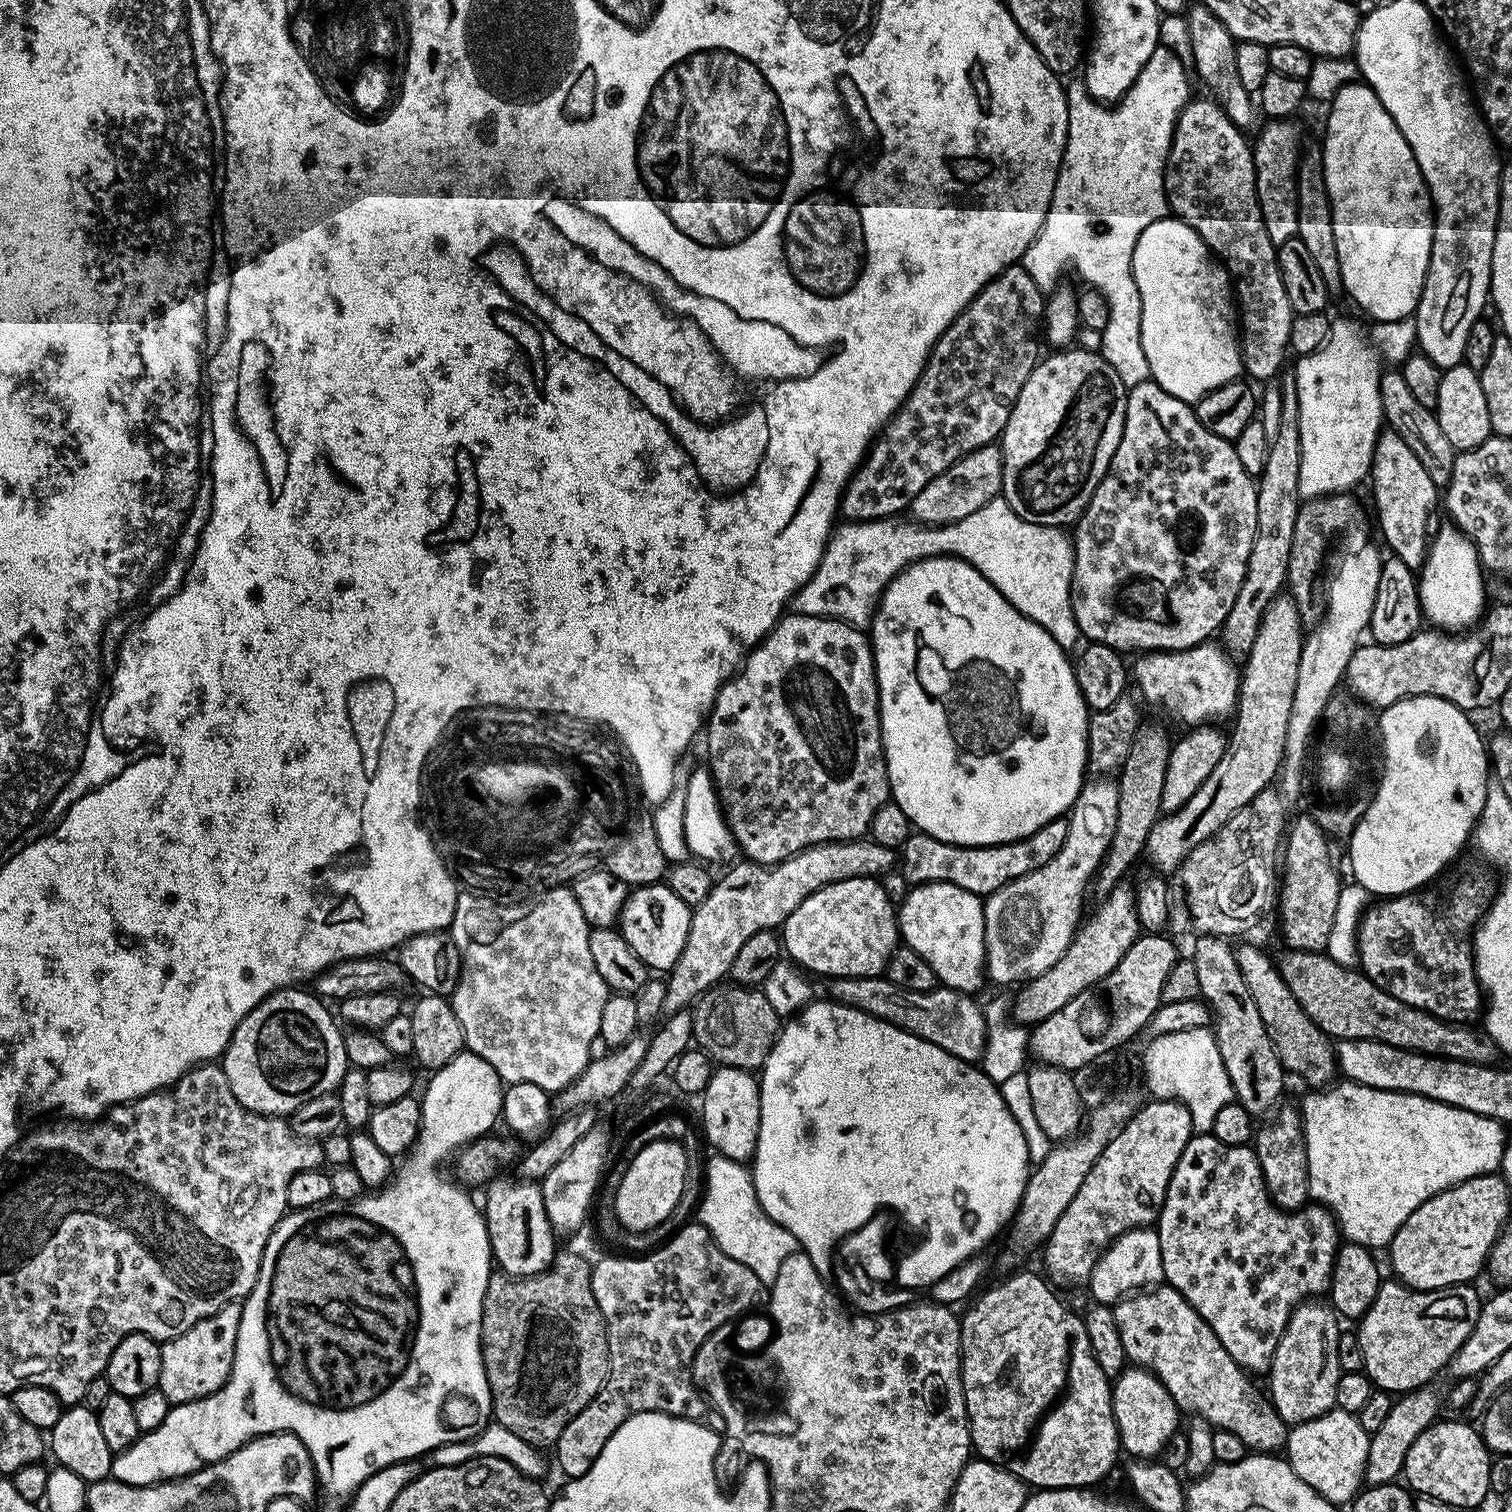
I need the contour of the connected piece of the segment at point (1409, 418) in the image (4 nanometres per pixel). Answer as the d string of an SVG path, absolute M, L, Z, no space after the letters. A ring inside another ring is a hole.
M1399 370L1385 371L1381 375L1380 397L1387 427L1397 432L1402 442L1406 442L1410 450L1414 450L1418 462L1422 462L1423 468L1426 469L1426 474L1430 474L1430 482L1434 482L1437 486L1447 486L1450 482L1450 474L1454 470L1457 449L1453 448L1450 438L1442 434L1442 426L1436 420L1435 411L1422 406L1422 402L1414 398L1414 394L1406 387L1406 378L1402 378Z

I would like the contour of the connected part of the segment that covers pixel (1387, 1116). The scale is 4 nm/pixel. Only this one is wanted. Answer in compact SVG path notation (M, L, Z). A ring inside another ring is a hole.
M1340 1082L1307 1094L1298 1107L1304 1121L1310 1174L1308 1194L1335 1216L1345 1241L1373 1250L1387 1249L1402 1222L1422 1202L1475 1176L1491 1176L1501 1171L1504 1147L1510 1136L1504 1133L1506 1128L1501 1121L1489 1116L1439 1104L1418 1094L1387 1092L1351 1082Z

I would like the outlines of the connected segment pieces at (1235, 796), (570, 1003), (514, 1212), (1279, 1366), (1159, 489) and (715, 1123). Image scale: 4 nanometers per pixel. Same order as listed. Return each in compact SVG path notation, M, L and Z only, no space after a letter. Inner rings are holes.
M1278 594L1269 604L1266 606L1266 610L1262 614L1262 622L1258 626L1258 634L1254 638L1254 646L1250 650L1250 654L1243 661L1242 675L1240 678L1240 698L1236 702L1236 711L1234 713L1234 721L1236 725L1232 728L1232 736L1227 737L1226 747L1222 758L1218 762L1218 766L1214 766L1214 770L1210 770L1210 774L1206 778L1206 782L1202 782L1202 786L1198 786L1198 790L1194 794L1194 798L1190 798L1190 802L1186 802L1186 806L1182 806L1176 812L1171 814L1161 815L1157 823L1149 832L1149 838L1146 847L1146 859L1152 864L1151 867L1155 871L1161 874L1175 873L1176 869L1180 867L1180 863L1183 862L1184 857L1190 854L1190 850L1194 850L1202 842L1211 840L1220 827L1223 826L1229 818L1234 814L1238 814L1238 810L1242 810L1242 806L1246 806L1254 797L1263 790L1263 788L1269 787L1277 779L1278 773L1282 768L1282 761L1284 759L1284 747L1286 746L1286 730L1290 726L1290 706L1294 706L1294 686L1298 686L1298 662L1300 661L1300 655L1304 649L1304 641L1306 639L1305 633L1300 633L1300 619L1302 619L1302 613L1299 608L1296 607L1294 601L1292 601L1291 595Z
M571 887L552 888L541 891L540 896L525 912L512 912L512 904L489 900L488 897L473 894L464 890L457 895L454 918L450 925L450 935L454 946L458 946L460 955L460 977L455 990L450 997L454 1014L458 1014L458 1022L462 1022L462 1034L467 1051L472 1052L478 1058L490 1062L494 1070L500 1075L505 1085L518 1082L534 1082L534 1086L542 1086L542 1090L549 1094L560 1092L566 1086L570 1086L593 1059L591 1044L597 1043L600 1035L600 1023L602 1022L602 1006L606 1006L610 990L606 982L602 982L602 974L598 974L598 966L594 966L594 957L590 955L590 938L588 937L590 926L582 914L582 909L574 898Z
M523 1178L493 1179L487 1185L488 1197L482 1200L482 1211L488 1222L495 1267L505 1276L533 1276L552 1265L558 1251L557 1237L546 1218L546 1206L540 1184Z
M1309 1298L1292 1311L1266 1373L1272 1409L1289 1426L1310 1422L1336 1407L1336 1387L1342 1375L1338 1366L1338 1338L1342 1328L1336 1325L1335 1311L1327 1303L1320 1303L1324 1302Z
M1153 379L1146 382L1138 382L1138 386L1128 389L1128 401L1126 402L1126 418L1122 438L1118 442L1118 450L1114 450L1114 458L1108 467L1108 473L1098 482L1090 502L1080 519L1074 525L1071 533L1072 553L1074 554L1074 570L1072 571L1072 609L1074 618L1080 627L1081 637L1093 644L1105 644L1116 649L1121 654L1143 654L1145 652L1182 652L1186 648L1195 648L1196 645L1205 643L1209 638L1221 631L1226 614L1230 614L1230 606L1234 606L1234 598L1238 598L1238 590L1242 590L1242 582L1246 578L1246 566L1250 558L1250 550L1254 546L1256 537L1256 523L1258 522L1258 498L1256 497L1257 481L1246 470L1242 470L1242 462L1236 453L1236 445L1231 440L1218 438L1218 434L1210 434L1202 422L1198 422L1195 407L1186 401L1180 401L1173 394L1168 394L1162 386ZM1136 440L1154 440L1158 454L1154 460L1158 462L1154 466L1152 474L1146 474L1144 482L1146 490L1142 492L1114 492L1114 480L1120 480L1114 472L1114 468L1124 468L1124 456L1128 456L1130 446L1136 444Z
M717 1067L704 1087L704 1136L721 1156L741 1162L751 1161L756 1154L760 1125L760 1085L746 1068Z

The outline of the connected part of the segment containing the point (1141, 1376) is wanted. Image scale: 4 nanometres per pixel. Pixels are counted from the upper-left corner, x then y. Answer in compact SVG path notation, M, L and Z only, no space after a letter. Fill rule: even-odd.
M1139 1366L1125 1367L1112 1384L1112 1409L1116 1429L1120 1435L1121 1449L1132 1458L1156 1458L1161 1455L1166 1442L1181 1427L1182 1413L1176 1407L1170 1390L1153 1372Z

